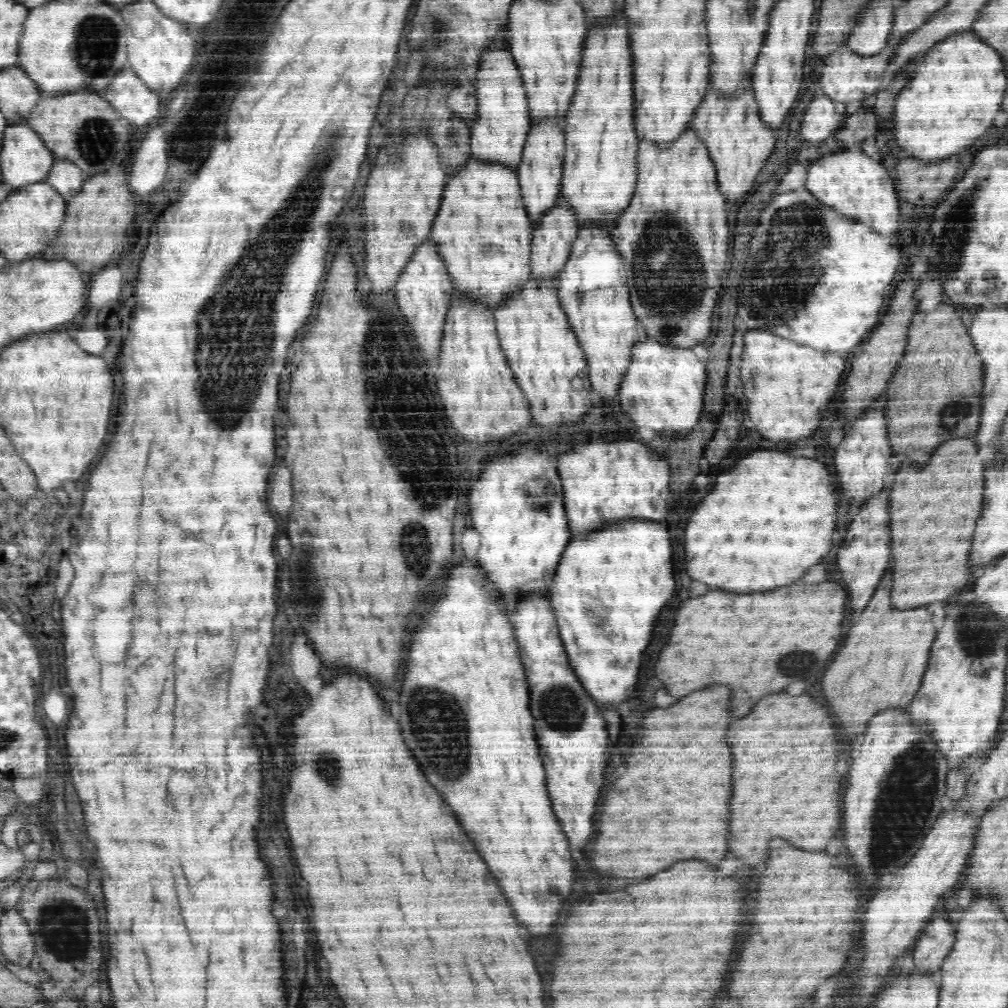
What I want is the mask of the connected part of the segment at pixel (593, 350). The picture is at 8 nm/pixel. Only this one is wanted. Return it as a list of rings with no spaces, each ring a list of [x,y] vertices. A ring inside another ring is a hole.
[[[590,226],[578,231],[573,250],[556,280],[559,302],[568,324],[584,351],[589,370],[591,390],[596,390],[604,402],[612,402],[620,394],[622,380],[632,366],[632,352],[638,344],[638,330],[631,300],[628,300],[627,278],[610,230]]]

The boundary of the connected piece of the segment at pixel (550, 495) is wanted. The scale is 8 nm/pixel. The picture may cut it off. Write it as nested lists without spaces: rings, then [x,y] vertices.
[[[522,448],[490,460],[470,490],[470,518],[480,532],[482,544],[476,554],[482,570],[488,574],[499,600],[510,612],[516,610],[516,596],[546,592],[553,586],[553,576],[570,538],[562,483],[556,460],[534,448]]]

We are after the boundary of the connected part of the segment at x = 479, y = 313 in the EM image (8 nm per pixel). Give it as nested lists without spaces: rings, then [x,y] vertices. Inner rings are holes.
[[[454,291],[445,323],[436,376],[444,380],[438,382],[438,390],[444,412],[456,432],[464,440],[484,444],[528,428],[532,424],[530,408],[526,408],[526,398],[514,382],[506,355],[500,348],[494,312],[461,298]]]

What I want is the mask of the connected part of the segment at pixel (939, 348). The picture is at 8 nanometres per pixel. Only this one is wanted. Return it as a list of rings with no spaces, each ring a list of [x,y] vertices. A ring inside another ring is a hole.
[[[938,306],[934,312],[924,318],[918,314],[918,320],[910,328],[910,348],[902,356],[896,372],[890,378],[886,390],[887,435],[891,454],[904,454],[908,460],[918,460],[925,465],[930,455],[948,440],[955,437],[976,437],[984,408],[984,360],[978,358],[968,332],[952,306]]]

